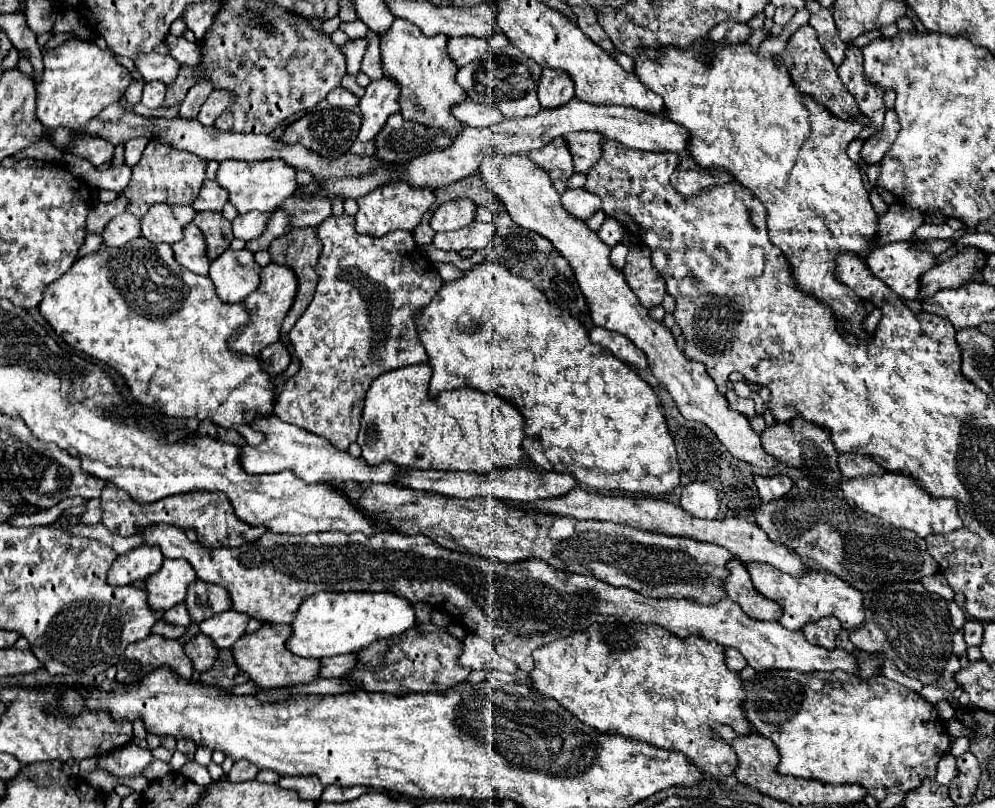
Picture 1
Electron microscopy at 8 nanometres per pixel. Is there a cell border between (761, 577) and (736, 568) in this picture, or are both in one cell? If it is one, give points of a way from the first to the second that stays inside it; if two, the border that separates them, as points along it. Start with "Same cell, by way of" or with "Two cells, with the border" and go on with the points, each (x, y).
Two cells, with the border (745, 564), (746, 571), (750, 575), (752, 587), (769, 600), (777, 601), (781, 607), (781, 617), (778, 619), (778, 622)

